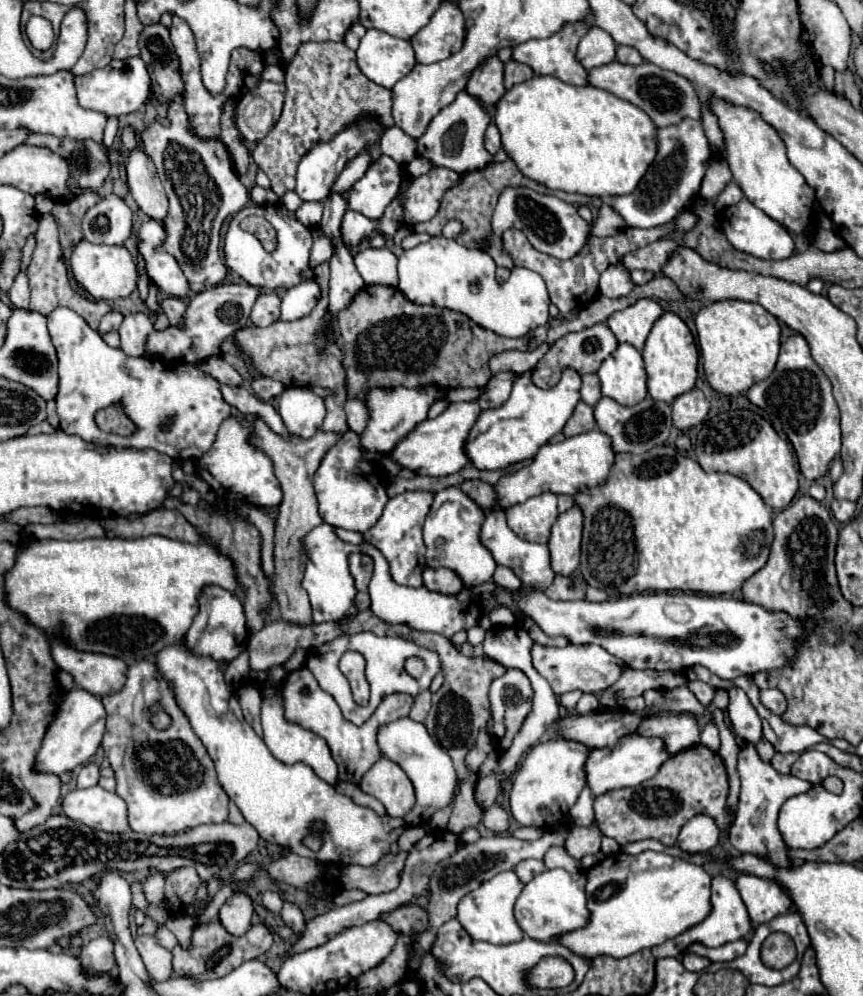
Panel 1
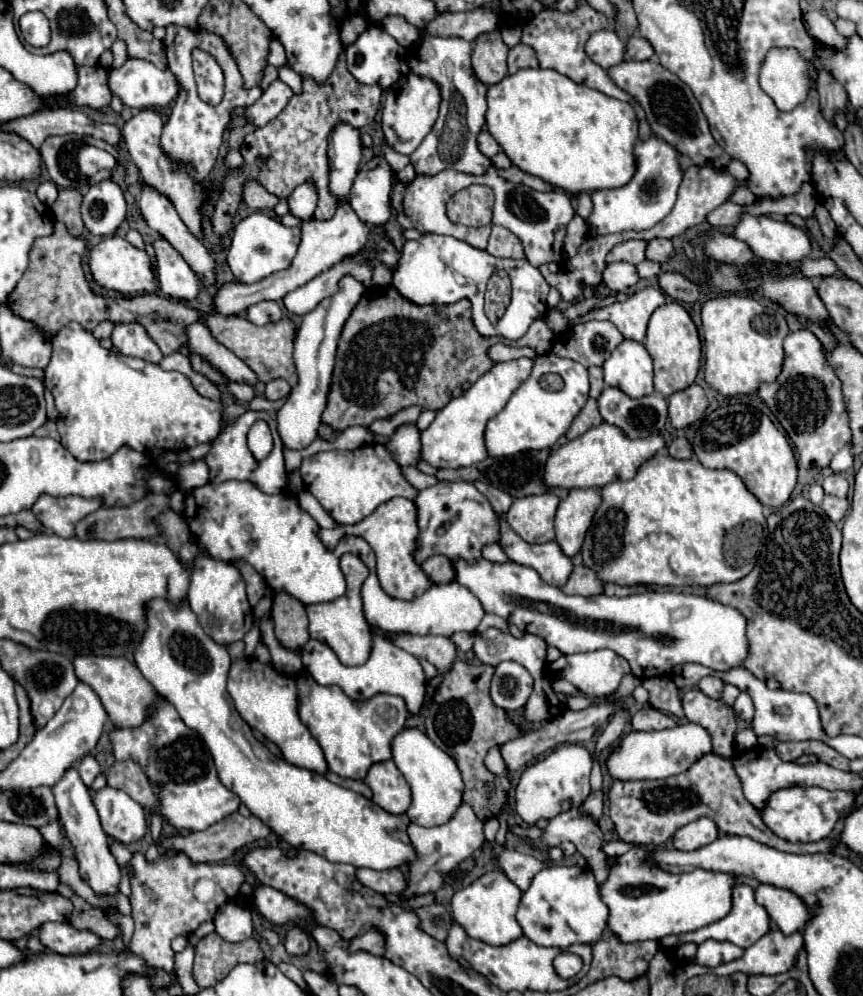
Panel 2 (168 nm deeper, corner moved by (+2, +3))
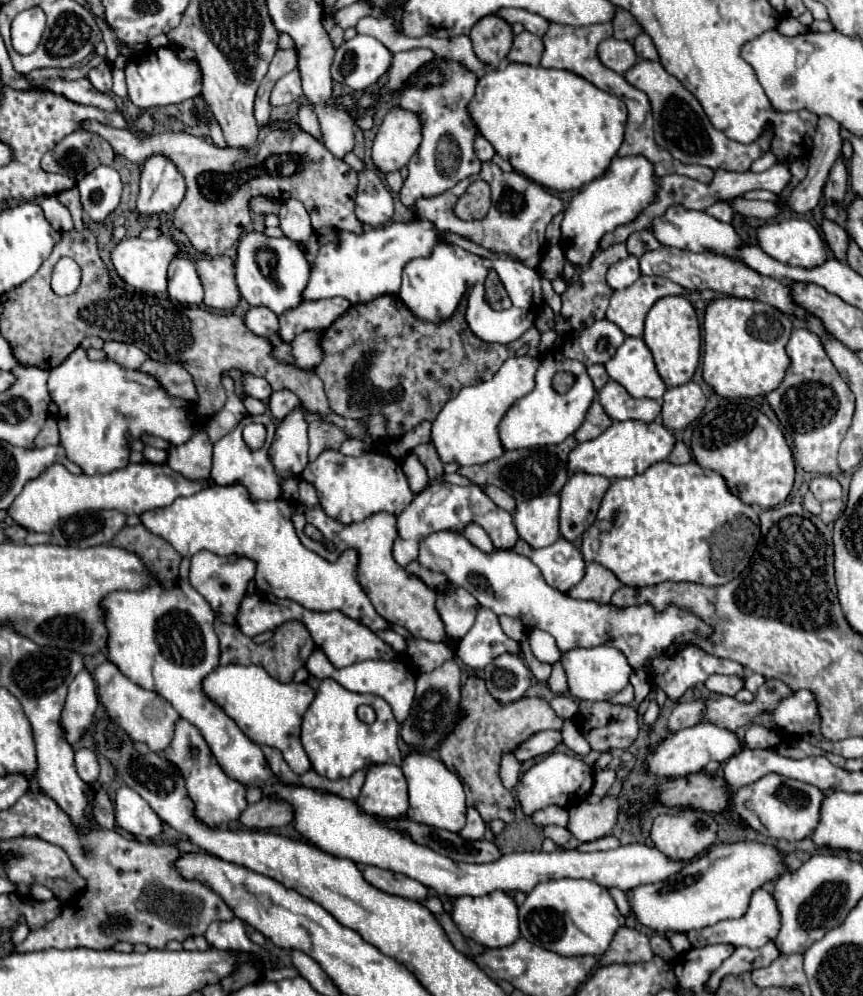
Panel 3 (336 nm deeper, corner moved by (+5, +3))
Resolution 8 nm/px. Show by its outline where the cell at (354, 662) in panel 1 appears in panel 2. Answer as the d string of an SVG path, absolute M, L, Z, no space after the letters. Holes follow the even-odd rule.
M348 553L340 559L340 567L346 577L348 591L340 599L306 607L306 615L310 619L310 637L318 639L322 643L328 643L328 647L332 647L332 651L344 665L362 665L368 661L368 655L372 651L372 631L364 619L362 599L360 599L360 587L362 587L364 579L368 577L368 569L360 561L360 557L352 555L352 553Z

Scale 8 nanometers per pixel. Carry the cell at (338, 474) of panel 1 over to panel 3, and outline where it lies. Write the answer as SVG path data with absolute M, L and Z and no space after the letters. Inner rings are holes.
M323 451L313 463L307 463L299 477L317 489L321 509L341 523L363 521L377 511L401 515L413 501L413 491L407 485L401 463L391 455L375 451L363 453L359 457L349 457L339 451Z

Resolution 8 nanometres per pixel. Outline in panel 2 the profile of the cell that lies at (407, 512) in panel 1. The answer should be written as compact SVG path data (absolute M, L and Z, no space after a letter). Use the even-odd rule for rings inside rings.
M396 497L396 499L382 503L372 515L368 515L360 523L336 525L334 529L318 529L318 537L320 537L322 545L330 551L336 547L336 543L344 535L358 535L364 541L368 541L368 545L376 553L376 559L378 559L376 575L378 575L378 581L386 595L390 595L394 599L412 601L412 599L420 597L428 587L432 587L432 581L414 563L414 547L416 547L414 541L418 535L418 525L416 525L416 507L412 501Z

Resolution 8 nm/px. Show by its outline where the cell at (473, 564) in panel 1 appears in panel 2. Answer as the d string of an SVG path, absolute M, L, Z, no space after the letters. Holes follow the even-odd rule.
M440 481L418 493L416 503L416 551L414 559L422 565L432 555L446 555L450 561L466 559L474 563L482 555L482 547L500 541L500 517L492 511L488 499L468 481Z

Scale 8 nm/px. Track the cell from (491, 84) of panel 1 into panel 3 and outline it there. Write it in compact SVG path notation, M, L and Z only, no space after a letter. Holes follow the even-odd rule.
M495 15L479 19L469 37L473 41L473 51L477 59L483 61L489 69L499 69L513 43L511 25Z

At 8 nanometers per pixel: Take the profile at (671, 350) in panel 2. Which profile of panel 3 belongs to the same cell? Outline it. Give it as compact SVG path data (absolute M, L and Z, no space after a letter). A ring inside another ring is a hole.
M665 297L659 299L653 305L653 311L649 311L649 319L645 319L645 333L643 341L647 343L649 351L653 353L655 367L667 387L679 387L681 383L691 381L697 365L699 365L699 351L701 351L701 331L699 321L695 315L693 305L681 297Z

